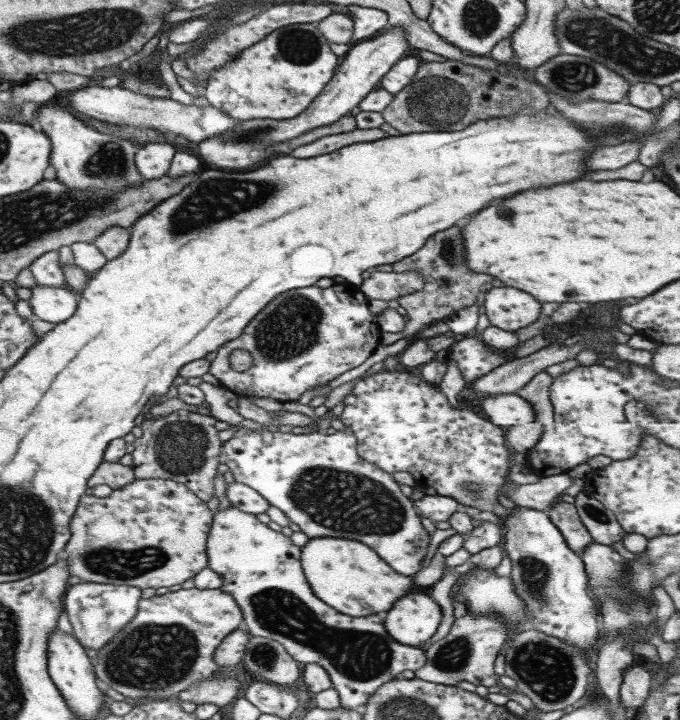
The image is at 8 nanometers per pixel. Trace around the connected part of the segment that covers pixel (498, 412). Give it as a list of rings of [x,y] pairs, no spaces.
[[[515,393],[485,397],[482,400],[482,410],[489,422],[501,427],[504,431],[535,422],[531,404]]]

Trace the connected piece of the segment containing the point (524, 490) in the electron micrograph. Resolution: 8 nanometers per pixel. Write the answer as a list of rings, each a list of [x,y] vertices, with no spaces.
[[[568,472],[540,479],[537,484],[525,486],[508,483],[503,495],[514,501],[518,507],[534,508],[548,513],[556,500],[561,498],[560,495],[564,494],[564,490],[570,489],[573,479]]]

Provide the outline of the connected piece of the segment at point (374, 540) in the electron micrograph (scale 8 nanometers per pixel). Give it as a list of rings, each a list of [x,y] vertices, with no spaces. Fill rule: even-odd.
[[[229,426],[228,428],[235,427],[237,430],[234,432],[234,436],[225,442],[222,442],[222,453],[218,462],[220,464],[226,464],[228,470],[232,472],[234,481],[239,484],[244,484],[249,488],[252,488],[255,492],[258,492],[264,499],[266,499],[271,506],[279,508],[285,516],[290,519],[294,524],[300,527],[300,530],[308,536],[308,538],[324,538],[324,536],[334,536],[334,538],[342,538],[346,540],[358,540],[374,549],[379,557],[382,557],[396,572],[404,576],[413,576],[416,572],[422,570],[422,562],[426,558],[426,552],[428,552],[428,546],[430,546],[430,533],[426,531],[426,528],[420,522],[420,515],[415,510],[412,504],[412,500],[404,496],[399,488],[398,484],[394,480],[392,473],[384,472],[381,468],[378,468],[376,464],[372,464],[364,460],[358,455],[358,441],[351,431],[340,431],[334,434],[326,434],[326,432],[320,433],[308,433],[308,434],[294,434],[286,432],[253,432],[250,428],[244,428],[244,426]]]

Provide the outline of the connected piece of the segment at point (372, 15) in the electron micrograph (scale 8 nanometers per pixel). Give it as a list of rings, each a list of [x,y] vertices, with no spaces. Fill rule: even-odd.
[[[350,5],[350,16],[354,22],[351,45],[377,36],[378,32],[389,27],[388,15],[383,11]]]

